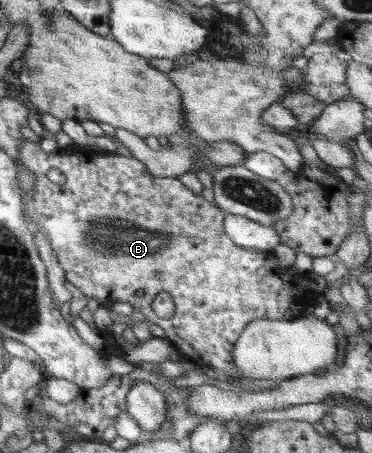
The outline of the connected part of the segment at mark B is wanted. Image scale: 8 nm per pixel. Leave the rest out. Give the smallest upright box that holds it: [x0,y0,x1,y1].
[17,141,321,378]

